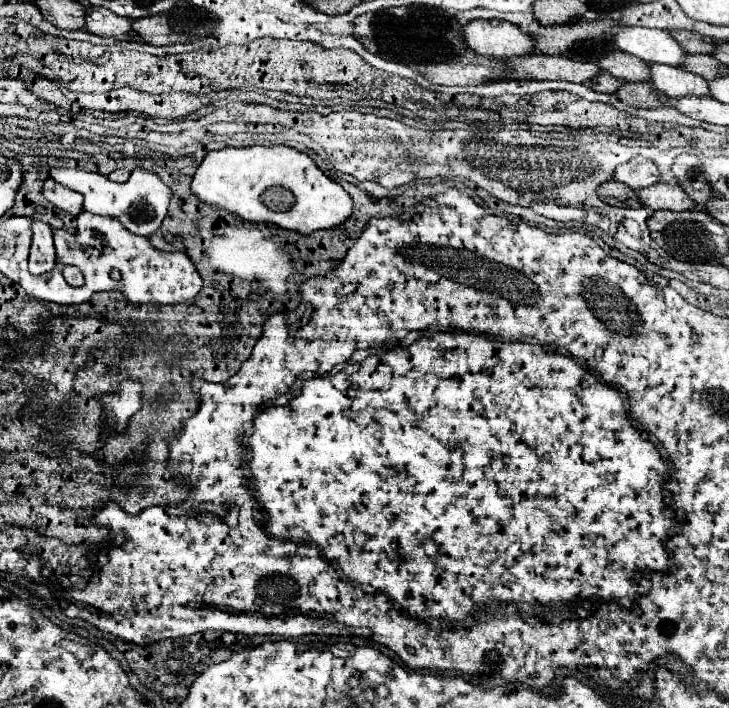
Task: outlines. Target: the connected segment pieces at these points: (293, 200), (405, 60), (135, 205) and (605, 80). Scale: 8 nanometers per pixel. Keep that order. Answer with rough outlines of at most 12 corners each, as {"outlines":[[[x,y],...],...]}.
{"outlines":[[[290,146],[208,152],[190,188],[244,222],[300,234],[352,212]],[[400,6],[356,18],[372,54],[436,64],[468,52],[442,10]],[[154,172],[82,192],[84,210],[132,234],[160,228],[172,196]],[[600,72],[592,80],[592,90],[614,94],[620,80],[608,72]]]}

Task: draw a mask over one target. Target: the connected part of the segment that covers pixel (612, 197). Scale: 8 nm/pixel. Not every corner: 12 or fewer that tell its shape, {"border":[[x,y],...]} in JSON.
{"border":[[604,182],[598,196],[612,206],[638,208],[638,194],[630,186]]}

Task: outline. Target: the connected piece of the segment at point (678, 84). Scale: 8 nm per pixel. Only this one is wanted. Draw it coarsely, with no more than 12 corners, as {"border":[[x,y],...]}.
{"border":[[652,64],[652,84],[670,98],[708,96],[702,76]]}

